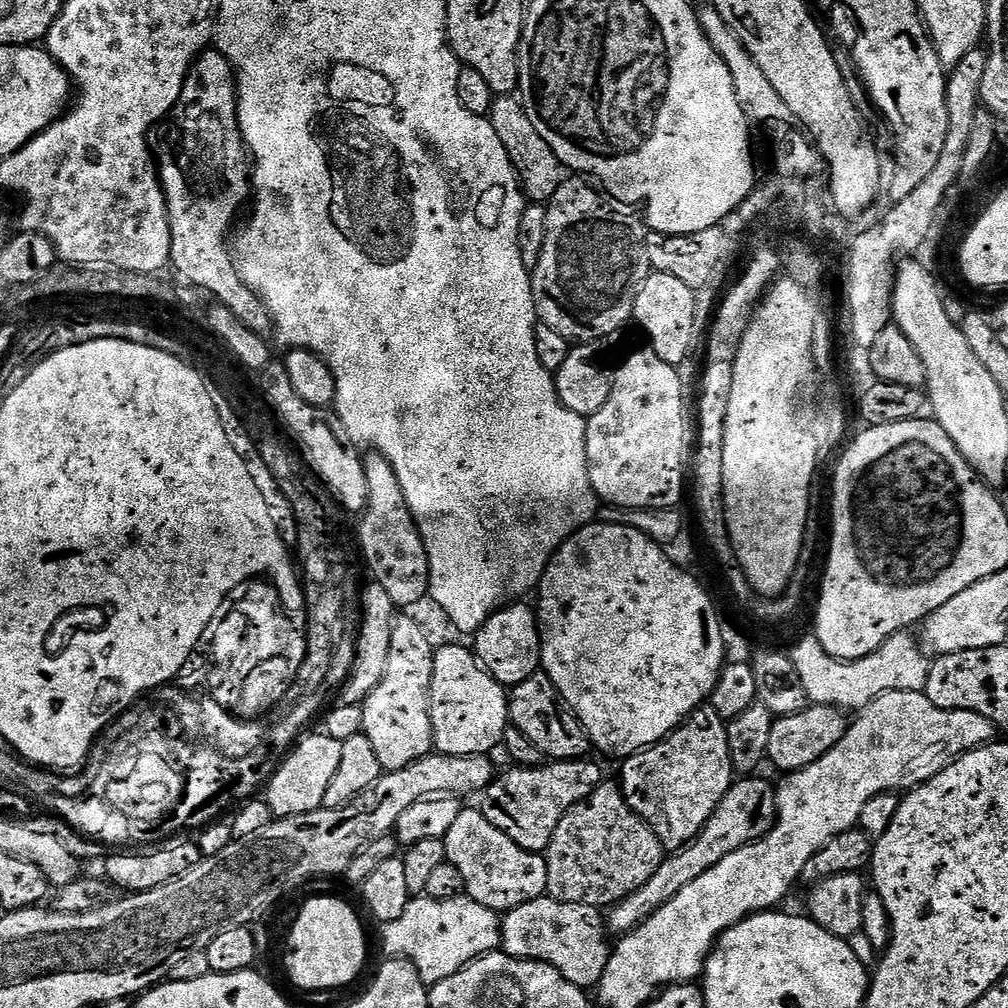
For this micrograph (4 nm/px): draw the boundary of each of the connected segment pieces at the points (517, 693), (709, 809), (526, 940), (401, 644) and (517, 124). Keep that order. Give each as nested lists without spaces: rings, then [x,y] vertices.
[[[544,671],[535,672],[526,682],[518,682],[508,692],[508,718],[511,727],[517,728],[549,761],[583,760],[589,755],[590,741],[578,718],[558,694],[554,682]]]
[[[701,706],[697,708],[696,711],[692,713],[690,719],[681,724],[672,735],[661,740],[659,744],[653,744],[652,747],[645,748],[643,752],[636,752],[633,756],[627,757],[627,759],[623,761],[623,764],[624,769],[620,772],[618,783],[620,789],[624,791],[626,802],[630,806],[630,810],[634,810],[634,814],[638,814],[648,823],[650,830],[654,830],[654,834],[660,839],[665,850],[679,850],[687,846],[689,842],[700,833],[702,826],[706,826],[710,814],[714,814],[718,802],[722,802],[722,798],[728,793],[729,788],[731,788],[734,783],[734,773],[732,763],[730,762],[730,746],[728,745],[728,725],[711,706]]]
[[[547,894],[534,902],[526,902],[514,910],[503,913],[500,925],[500,943],[505,954],[519,960],[541,960],[544,964],[554,966],[554,970],[558,970],[558,974],[562,974],[566,982],[574,982],[574,986],[585,990],[595,989],[602,978],[602,970],[606,970],[610,951],[608,936],[610,937],[610,932],[601,909],[581,904],[568,905],[566,902],[552,899]]]
[[[404,614],[397,619],[392,626],[390,634],[390,658],[386,661],[386,674],[382,682],[371,694],[364,699],[364,731],[363,736],[370,738],[370,746],[378,754],[378,762],[384,772],[402,770],[414,762],[421,760],[423,756],[433,751],[432,723],[430,722],[430,702],[428,701],[428,687],[432,681],[434,670],[434,644],[428,641],[424,628],[416,620],[411,620],[411,615]]]
[[[519,95],[496,96],[492,102],[490,119],[494,126],[494,134],[506,146],[506,154],[510,154],[510,162],[514,166],[517,176],[520,177],[520,187],[524,195],[532,202],[547,202],[558,194],[558,186],[566,178],[564,163],[550,150],[550,142],[538,134],[534,122],[530,122],[530,114],[526,114],[526,106]]]

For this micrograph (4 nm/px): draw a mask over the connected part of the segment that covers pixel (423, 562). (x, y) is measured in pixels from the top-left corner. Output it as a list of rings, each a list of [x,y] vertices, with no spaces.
[[[369,451],[363,457],[364,469],[366,470],[366,490],[368,491],[368,501],[364,507],[360,520],[360,540],[358,536],[358,548],[362,553],[363,563],[372,571],[371,579],[390,594],[390,598],[396,603],[397,609],[412,610],[420,599],[429,595],[428,583],[430,582],[430,566],[428,565],[428,555],[424,549],[424,543],[420,537],[420,531],[416,525],[416,520],[412,516],[410,506],[406,502],[406,494],[402,494],[402,486],[398,482],[398,474],[394,474],[394,468],[390,462],[379,452]]]

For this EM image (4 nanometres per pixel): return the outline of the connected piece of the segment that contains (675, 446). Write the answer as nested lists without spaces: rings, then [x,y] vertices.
[[[651,350],[636,352],[633,356],[628,356],[624,360],[624,365],[612,376],[612,389],[610,398],[606,398],[606,406],[598,410],[598,414],[587,417],[586,426],[586,458],[588,459],[588,469],[590,470],[590,482],[596,491],[597,497],[605,505],[613,508],[676,508],[679,500],[686,492],[686,456],[684,460],[684,384],[680,381],[677,365],[662,362],[658,354]]]

